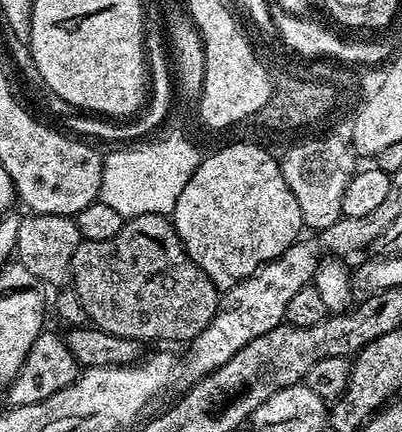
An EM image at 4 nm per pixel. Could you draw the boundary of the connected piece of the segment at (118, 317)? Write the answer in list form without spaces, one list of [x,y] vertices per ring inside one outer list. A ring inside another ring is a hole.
[[[143,214],[126,219],[125,224],[107,242],[82,240],[71,258],[71,287],[88,316],[88,323],[119,338],[148,340],[193,340],[209,325],[219,307],[219,290],[203,270],[185,252],[179,234],[169,216]]]

